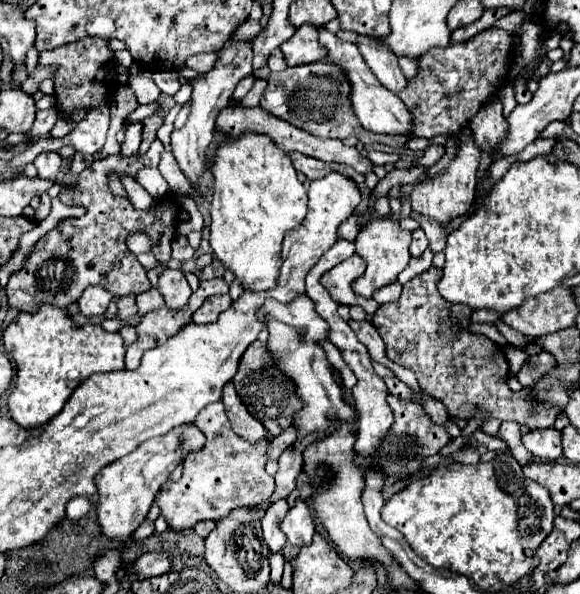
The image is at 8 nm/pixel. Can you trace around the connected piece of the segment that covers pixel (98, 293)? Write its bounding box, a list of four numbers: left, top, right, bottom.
[79,287,113,317]

